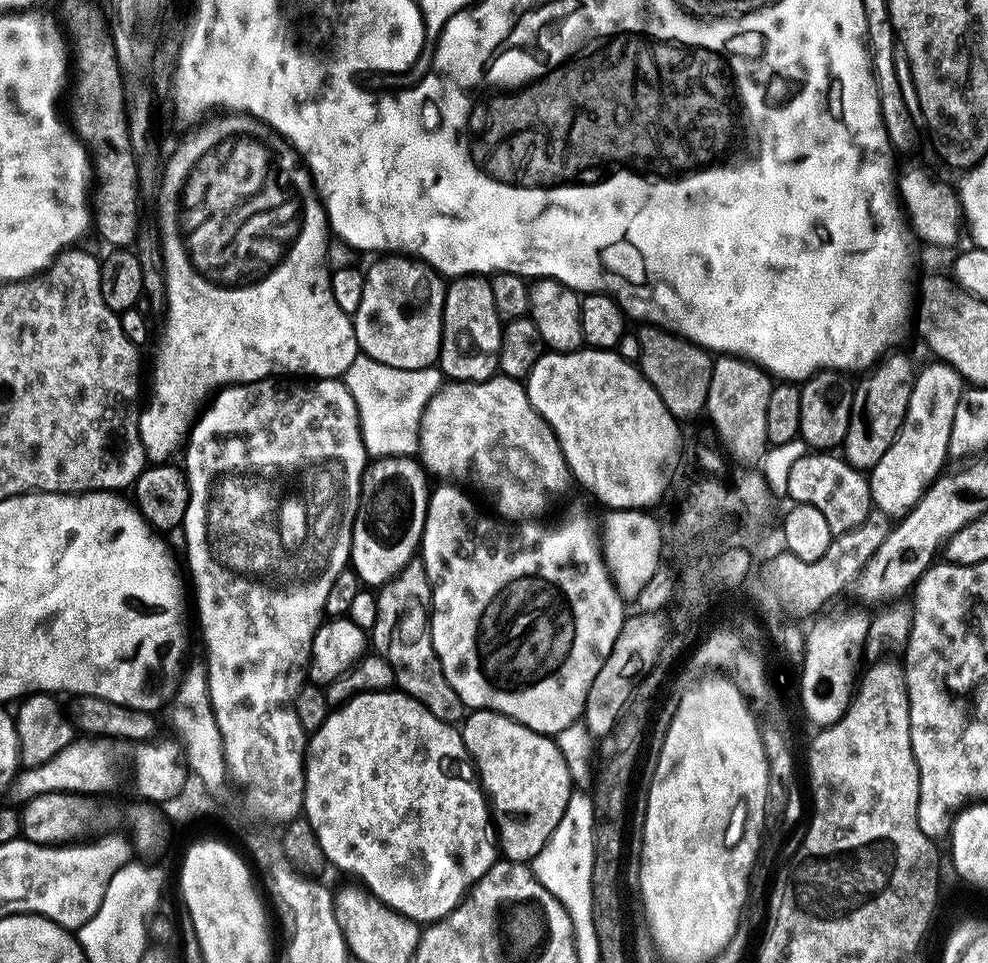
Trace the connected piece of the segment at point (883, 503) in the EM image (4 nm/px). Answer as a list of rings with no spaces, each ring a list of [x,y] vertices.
[[[932,362],[924,369],[915,373],[910,390],[910,402],[906,406],[906,418],[902,418],[902,426],[890,442],[890,450],[878,458],[878,462],[867,473],[872,507],[877,512],[884,513],[889,518],[903,518],[913,506],[926,494],[926,490],[945,471],[944,463],[950,460],[948,447],[950,446],[950,430],[954,430],[954,410],[958,410],[958,398],[964,393],[966,381],[959,370],[951,368],[943,362]]]

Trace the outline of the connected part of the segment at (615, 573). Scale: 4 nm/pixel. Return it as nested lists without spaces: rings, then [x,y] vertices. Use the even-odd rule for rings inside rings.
[[[608,510],[603,513],[604,528],[602,524],[602,551],[604,562],[612,574],[616,589],[625,601],[635,601],[641,594],[646,582],[662,565],[660,547],[664,540],[660,537],[660,526],[655,518],[644,510]]]

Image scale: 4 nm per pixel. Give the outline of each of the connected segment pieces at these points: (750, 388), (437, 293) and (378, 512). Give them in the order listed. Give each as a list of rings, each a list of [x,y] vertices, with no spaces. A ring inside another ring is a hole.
[[[720,354],[712,361],[706,416],[712,419],[712,428],[725,450],[740,466],[759,465],[770,447],[766,438],[766,406],[773,387],[773,377],[741,357]]]
[[[388,254],[375,260],[365,269],[361,305],[352,314],[361,353],[398,370],[433,367],[441,352],[445,279],[415,257]]]
[[[381,456],[364,469],[350,561],[351,571],[356,573],[361,585],[379,590],[417,555],[428,509],[427,479],[419,459],[411,456]]]

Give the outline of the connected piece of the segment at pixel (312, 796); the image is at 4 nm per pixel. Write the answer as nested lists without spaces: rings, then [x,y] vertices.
[[[399,690],[387,692],[363,692],[350,698],[342,705],[333,707],[328,713],[326,722],[318,726],[318,730],[308,736],[308,747],[304,758],[304,791],[303,819],[314,830],[318,838],[318,846],[322,846],[322,854],[329,865],[332,864],[340,872],[353,872],[363,887],[367,888],[386,906],[390,906],[398,914],[416,921],[421,926],[433,924],[436,920],[446,918],[453,912],[469,890],[479,882],[490,870],[490,866],[498,859],[498,844],[494,839],[494,828],[490,823],[490,805],[485,797],[484,789],[476,775],[475,767],[468,756],[460,728],[454,724],[442,722],[442,718],[434,718],[422,702]]]

